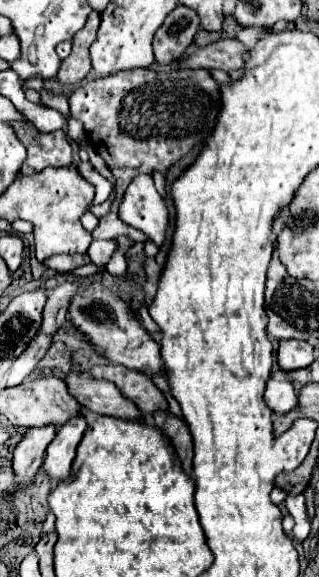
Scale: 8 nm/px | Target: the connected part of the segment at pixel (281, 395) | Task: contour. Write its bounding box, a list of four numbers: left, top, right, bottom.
[264,380,298,414]

